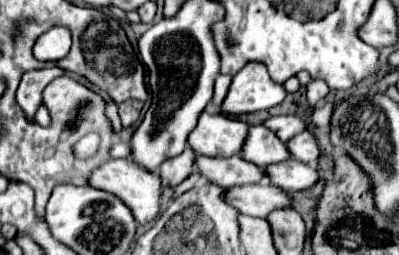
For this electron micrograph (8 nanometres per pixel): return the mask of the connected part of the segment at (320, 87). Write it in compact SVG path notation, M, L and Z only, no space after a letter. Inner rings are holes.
M312 81L306 89L308 89L308 91L306 91L306 97L308 97L310 107L314 107L320 99L324 99L324 97L328 95L328 91L330 91L324 81Z

